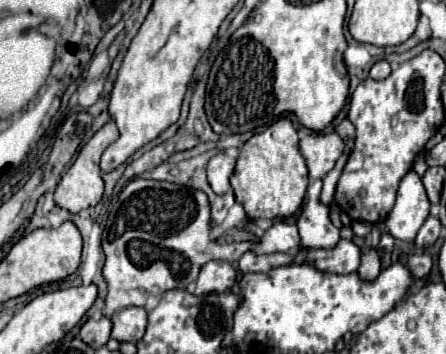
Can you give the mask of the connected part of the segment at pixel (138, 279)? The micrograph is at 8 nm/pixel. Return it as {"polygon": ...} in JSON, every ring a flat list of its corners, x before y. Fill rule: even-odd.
{"polygon":[[143,178,131,180,119,194,113,210,109,212,107,228,101,238,105,254,103,278,109,290,103,314,109,318,113,312,129,308,131,304,145,306,145,300,151,294,161,296,165,290,187,288,187,284,193,284,197,280,201,264,209,260,237,262,247,250,253,250,257,254,273,254,273,252,291,252,299,248,297,228,283,220,275,220,259,242,218,245,208,238,210,228,211,212,207,194,171,182,143,180],[193,197,197,204,197,215,194,220],[285,238,287,240,293,238,297,242,287,242,283,246]]}

